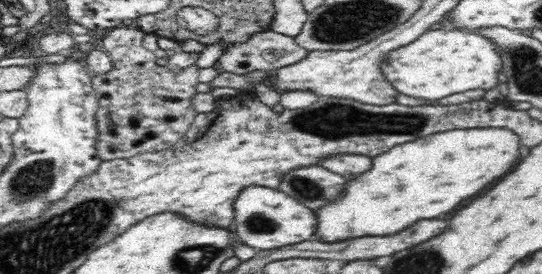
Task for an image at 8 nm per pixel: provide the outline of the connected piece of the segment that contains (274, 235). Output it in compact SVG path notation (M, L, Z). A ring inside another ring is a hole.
M258 185L245 186L240 190L234 201L233 222L236 224L235 234L240 237L242 243L259 251L310 240L314 234L314 226L318 224L310 208L302 206L280 190Z

